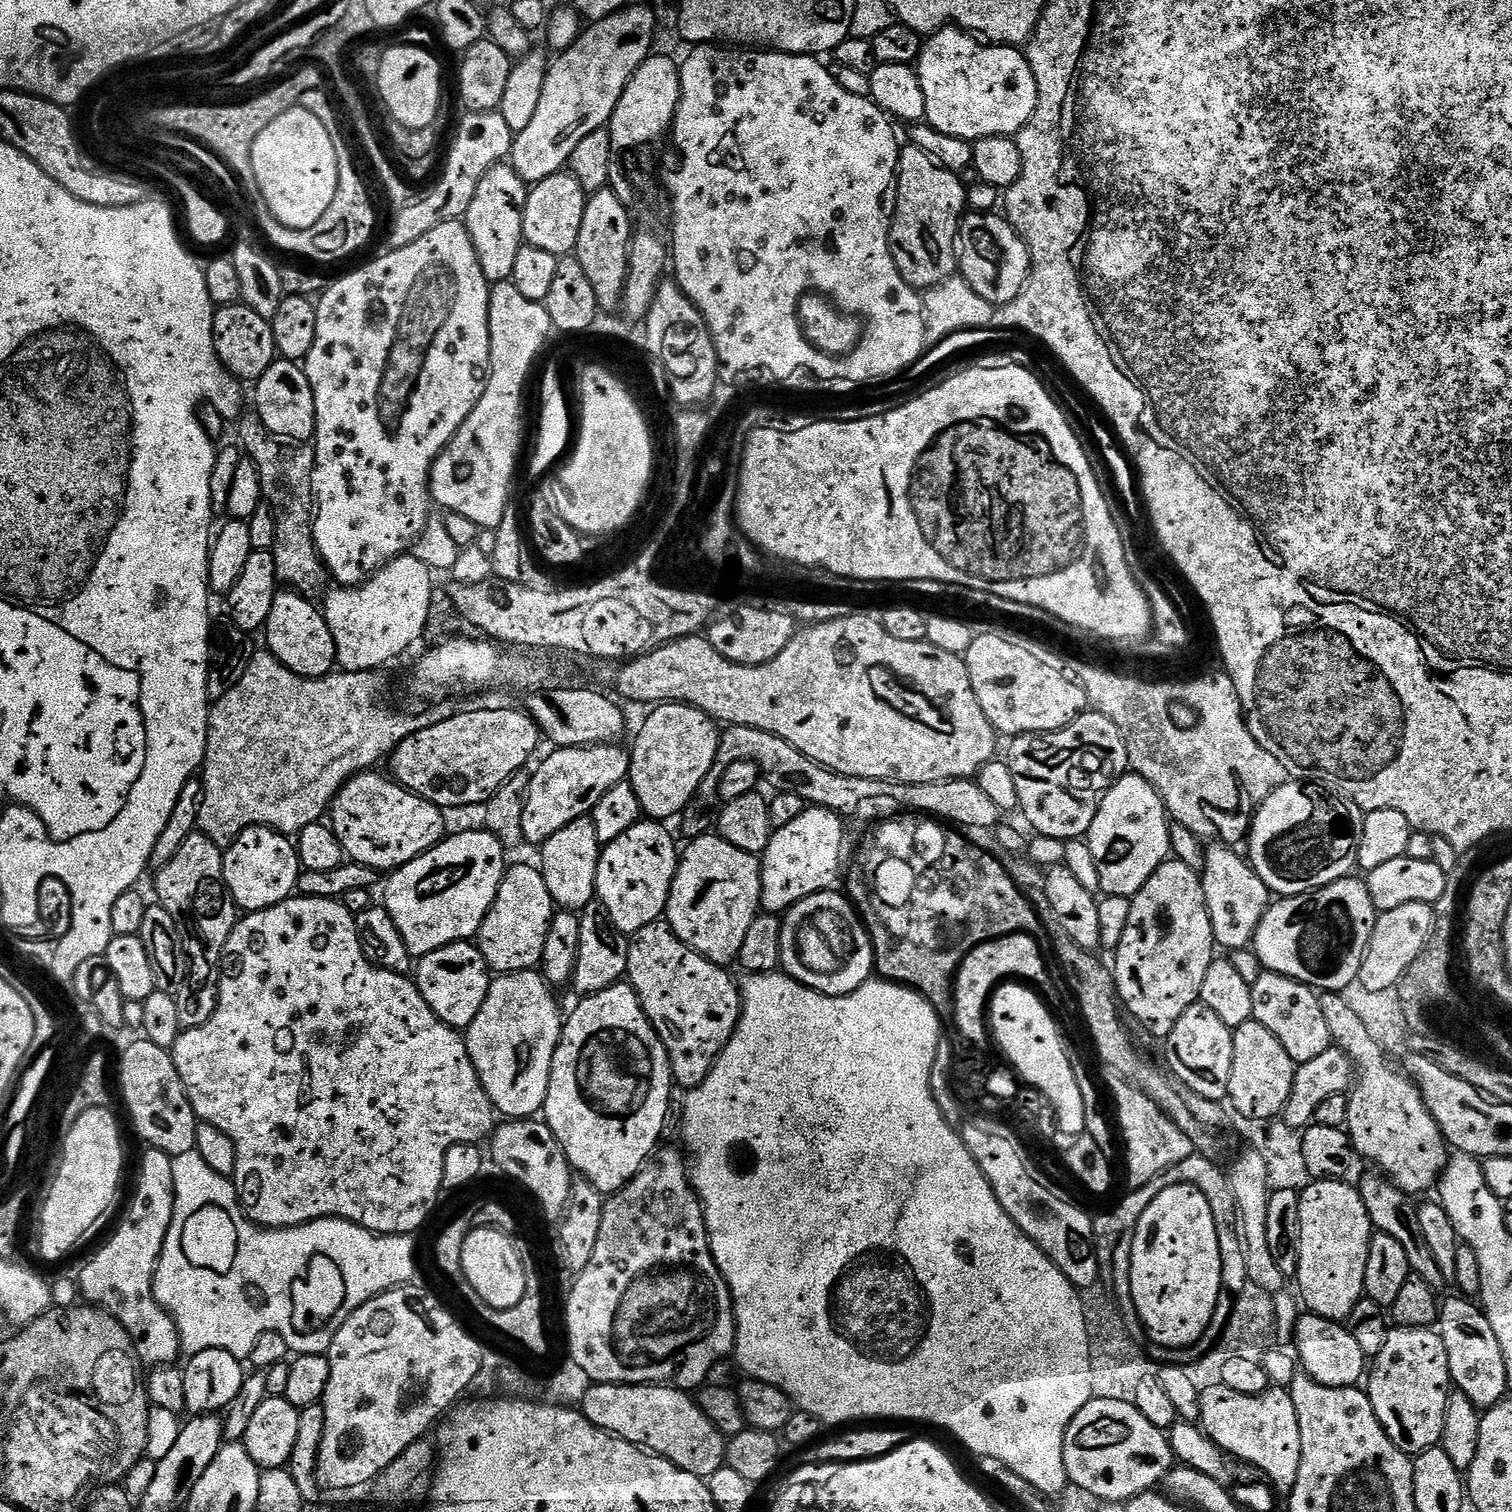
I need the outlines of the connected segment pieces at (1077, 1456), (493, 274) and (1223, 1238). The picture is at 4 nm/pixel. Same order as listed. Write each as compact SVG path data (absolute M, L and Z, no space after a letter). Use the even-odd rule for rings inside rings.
M1093 1397L1071 1419L1063 1439L1063 1461L1069 1483L1088 1493L1089 1497L1099 1501L1127 1503L1144 1492L1155 1489L1175 1467L1176 1459L1172 1443L1167 1433L1151 1424L1133 1402L1121 1402L1114 1399Z
M511 163L495 164L493 168L486 170L486 178L482 178L482 182L478 184L474 202L470 202L470 210L462 217L474 242L482 274L489 285L512 279L518 250L525 244L522 216L528 190L529 185L513 170Z
M1193 1154L1172 1168L1163 1170L1151 1181L1153 1191L1161 1192L1172 1185L1192 1184L1202 1190L1213 1211L1215 1229L1218 1230L1219 1252L1222 1254L1222 1266L1225 1287L1231 1288L1235 1295L1240 1295L1250 1286L1247 1270L1247 1247L1242 1237L1240 1225L1242 1218L1239 1206L1233 1194L1231 1179L1222 1172L1211 1159ZM1239 1224L1239 1226L1238 1226ZM1232 1286L1232 1287L1231 1287Z

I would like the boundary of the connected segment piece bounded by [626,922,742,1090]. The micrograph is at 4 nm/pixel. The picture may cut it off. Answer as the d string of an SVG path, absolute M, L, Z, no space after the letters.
M657 922L630 940L627 983L632 985L644 1017L664 1041L675 1083L691 1090L704 1081L740 1021L740 989L725 969L688 948L668 927Z

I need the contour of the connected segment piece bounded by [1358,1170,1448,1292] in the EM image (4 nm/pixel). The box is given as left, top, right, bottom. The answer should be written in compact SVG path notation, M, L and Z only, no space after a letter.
M1372 1170L1367 1171L1361 1177L1358 1187L1360 1197L1363 1200L1363 1205L1366 1206L1373 1227L1381 1235L1394 1238L1403 1247L1406 1251L1409 1269L1415 1275L1420 1276L1433 1291L1442 1292L1442 1289L1447 1289L1448 1283L1442 1276L1440 1266L1435 1262L1429 1244L1425 1240L1425 1235L1422 1234L1422 1228L1418 1221L1417 1205L1415 1203L1411 1204L1409 1198L1396 1185L1388 1179L1380 1178L1372 1173Z

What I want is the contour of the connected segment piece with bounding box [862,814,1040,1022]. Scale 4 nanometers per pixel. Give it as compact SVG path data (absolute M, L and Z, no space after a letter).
M908 814L903 818L905 820L901 822L900 828L894 828L894 826L886 827L886 848L890 850L891 860L898 860L898 862L902 862L904 866L910 868L912 878L914 878L912 892L910 892L908 900L904 904L898 904L898 906L894 906L894 904L889 906L885 900L873 902L872 906L868 908L867 914L862 919L868 929L869 936L872 938L875 971L883 979L891 983L902 984L905 988L910 988L913 992L920 993L925 1000L930 1002L930 1006L936 1011L941 1021L948 1022L948 1019L953 1019L954 1016L954 981L957 972L960 971L960 963L980 944L988 944L992 940L1000 940L1004 936L1012 936L1015 932L1035 933L1040 928L1040 919L1036 916L1035 910L1032 909L1032 904L1029 902L1028 897L1024 895L1021 885L1019 883L1016 885L1012 881L1011 874L986 849L979 848L976 844L971 844L966 837L959 836L959 834L964 834L956 830L949 830L941 821L935 818L929 818L919 814Z

